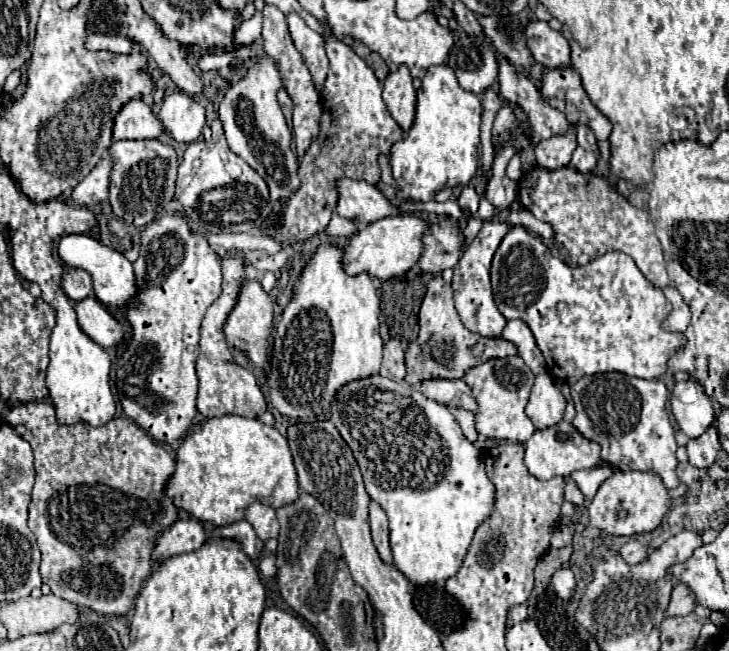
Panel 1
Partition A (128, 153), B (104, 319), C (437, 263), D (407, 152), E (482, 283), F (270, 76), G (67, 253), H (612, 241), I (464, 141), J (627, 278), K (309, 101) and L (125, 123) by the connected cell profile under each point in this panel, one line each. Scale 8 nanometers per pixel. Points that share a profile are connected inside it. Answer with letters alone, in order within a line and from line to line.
A
B
C
D I
E
F
G
H
J
K
L

